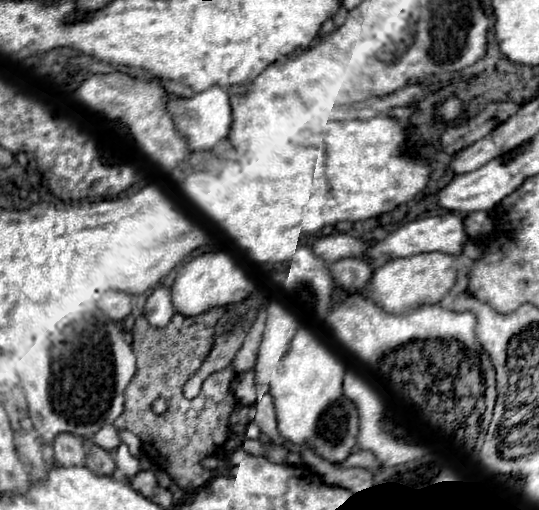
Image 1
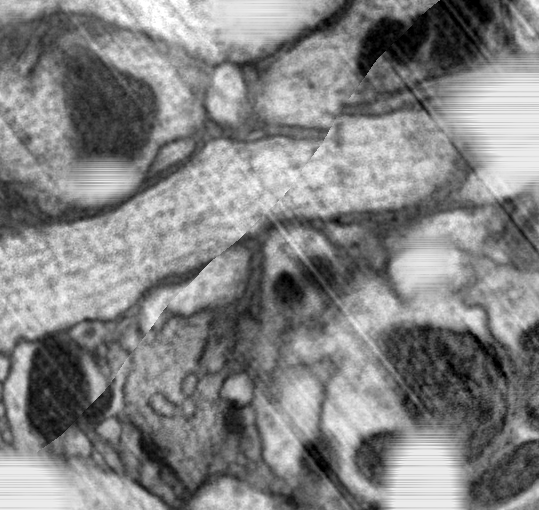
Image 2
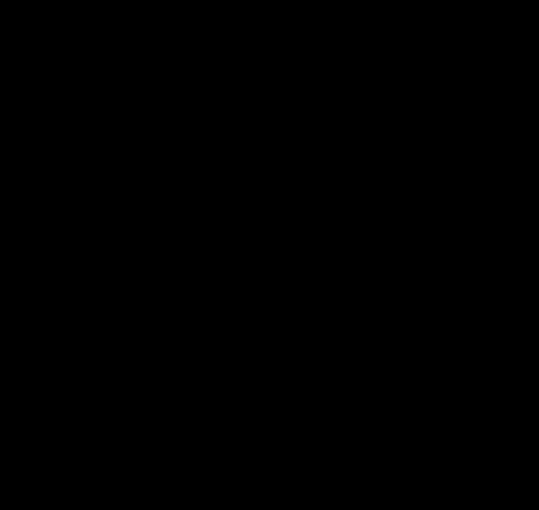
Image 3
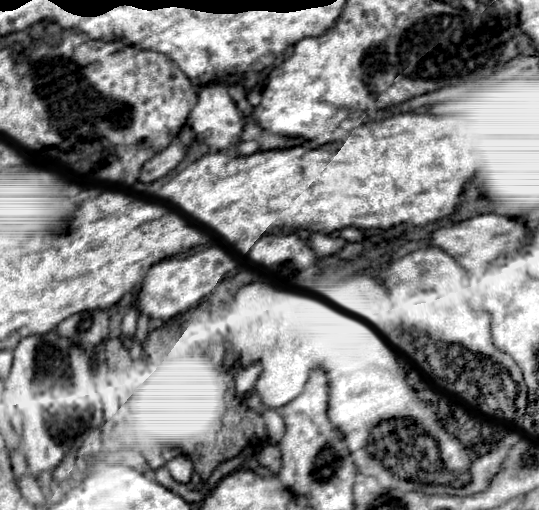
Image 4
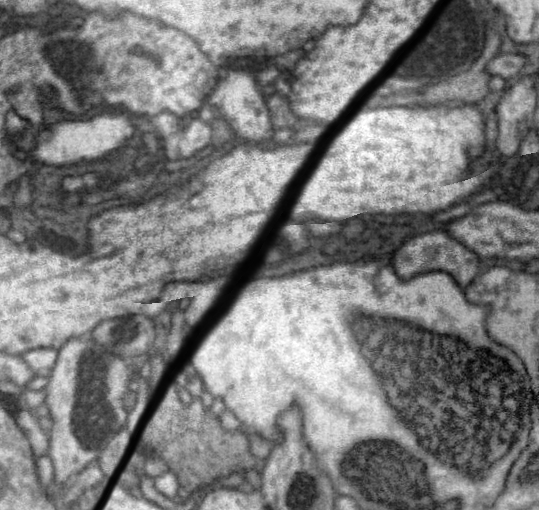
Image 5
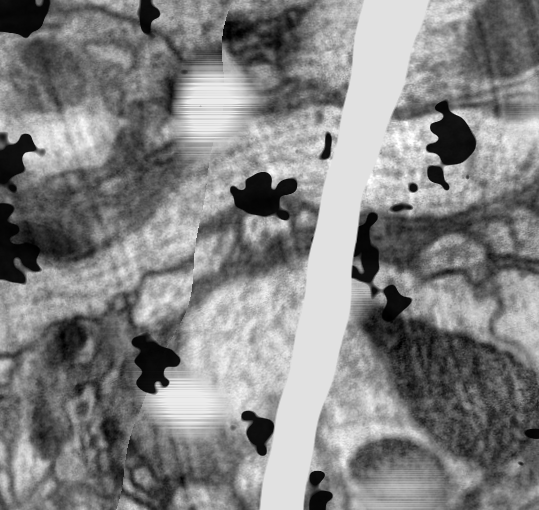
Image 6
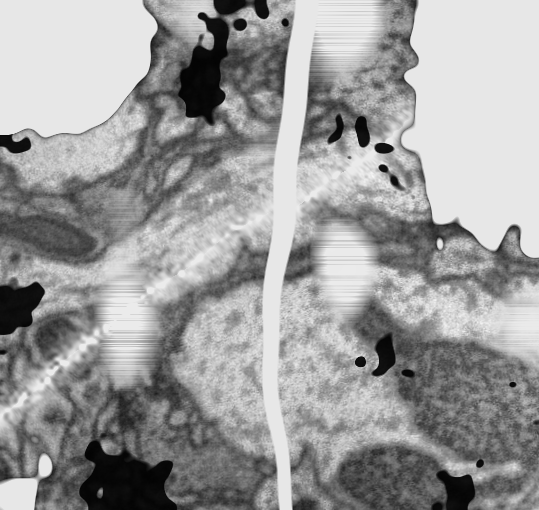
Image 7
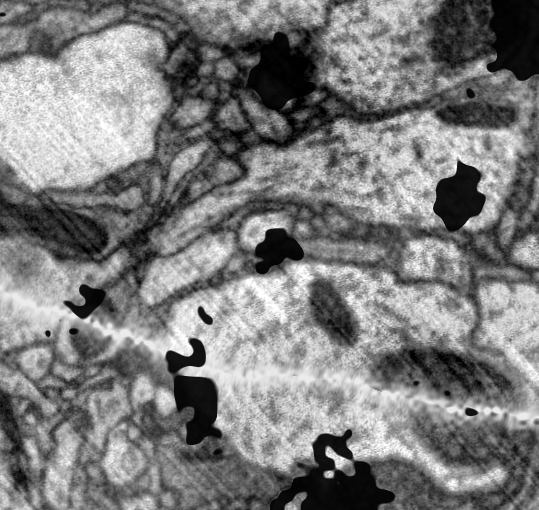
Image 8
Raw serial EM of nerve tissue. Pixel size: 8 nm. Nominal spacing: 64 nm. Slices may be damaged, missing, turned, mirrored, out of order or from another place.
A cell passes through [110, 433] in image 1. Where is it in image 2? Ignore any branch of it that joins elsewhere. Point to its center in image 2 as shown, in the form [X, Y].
[109, 432]

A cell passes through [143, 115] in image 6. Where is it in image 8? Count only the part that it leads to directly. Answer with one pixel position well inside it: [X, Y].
[193, 111]

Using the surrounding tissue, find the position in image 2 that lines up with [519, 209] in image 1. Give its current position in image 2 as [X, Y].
[528, 206]

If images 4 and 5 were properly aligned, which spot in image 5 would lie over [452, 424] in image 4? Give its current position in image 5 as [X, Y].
[435, 447]

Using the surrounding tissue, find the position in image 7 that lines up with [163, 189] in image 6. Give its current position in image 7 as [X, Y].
[166, 184]

